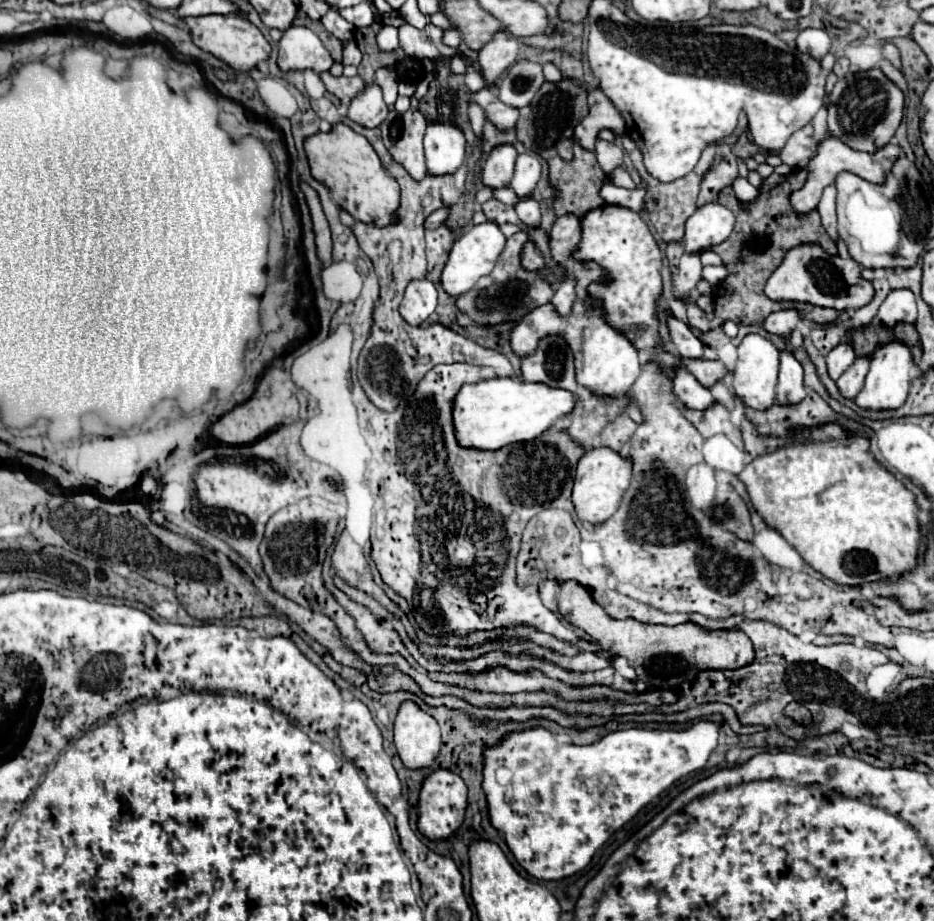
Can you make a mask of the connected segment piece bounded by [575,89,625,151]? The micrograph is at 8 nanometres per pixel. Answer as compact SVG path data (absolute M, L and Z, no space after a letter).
M591 89L589 91L589 115L575 127L575 139L579 143L593 151L595 139L603 129L611 129L617 135L625 133L625 121L617 107L601 93L601 89Z

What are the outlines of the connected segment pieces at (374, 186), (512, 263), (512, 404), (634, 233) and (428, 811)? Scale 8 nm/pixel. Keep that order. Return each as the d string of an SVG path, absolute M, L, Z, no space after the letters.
M339 123L329 133L317 133L305 139L305 151L313 177L329 187L333 201L343 211L349 211L357 221L375 227L397 223L397 211L401 203L399 183L385 171L381 159L373 151L373 145L363 135Z
M519 231L513 237L509 237L505 251L499 255L495 263L495 269L487 277L479 279L471 291L467 291L457 299L457 307L469 317L473 317L475 323L481 323L481 325L497 325L503 321L515 323L521 319L521 315L525 315L533 307L549 303L551 297L555 295L555 289L551 283L553 271L549 267L545 267L545 271L525 271L521 267L521 249L527 241L529 237L525 231Z
M495 377L467 383L455 397L453 421L457 441L463 447L495 451L511 443L531 441L553 427L563 415L571 413L577 397L571 391L549 387L547 383L529 383L519 377Z
M601 205L581 219L581 233L583 239L575 253L577 259L595 261L611 275L611 283L589 285L589 295L593 299L603 299L607 321L625 333L637 349L647 347L655 351L655 347L663 345L657 337L659 321L655 317L655 301L661 295L661 251L651 231L635 211L617 205Z
M435 769L431 775L425 777L419 791L417 827L427 839L447 839L463 823L465 807L467 807L467 787L463 779L459 775L453 775L453 771Z

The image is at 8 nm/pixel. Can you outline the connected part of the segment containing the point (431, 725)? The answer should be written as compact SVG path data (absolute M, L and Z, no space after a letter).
M403 701L395 719L395 749L409 769L429 767L441 747L439 723L415 701Z

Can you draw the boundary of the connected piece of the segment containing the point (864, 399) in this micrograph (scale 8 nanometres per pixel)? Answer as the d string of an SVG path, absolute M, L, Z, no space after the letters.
M893 339L893 343L883 343L881 347L877 347L877 351L873 351L871 367L865 377L865 385L857 393L855 403L863 409L897 409L897 407L901 407L909 393L911 367L913 367L913 355L911 355L909 347L905 347L905 343L897 343L897 339Z

